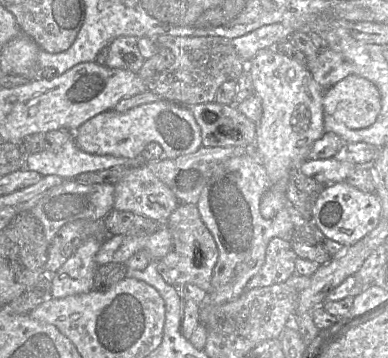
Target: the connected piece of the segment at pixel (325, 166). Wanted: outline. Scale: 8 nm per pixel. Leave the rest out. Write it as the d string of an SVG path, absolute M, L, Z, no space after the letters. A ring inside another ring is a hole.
M334 156L325 159L306 159L299 165L304 175L314 178L319 184L345 181L355 167L354 163L337 160Z

